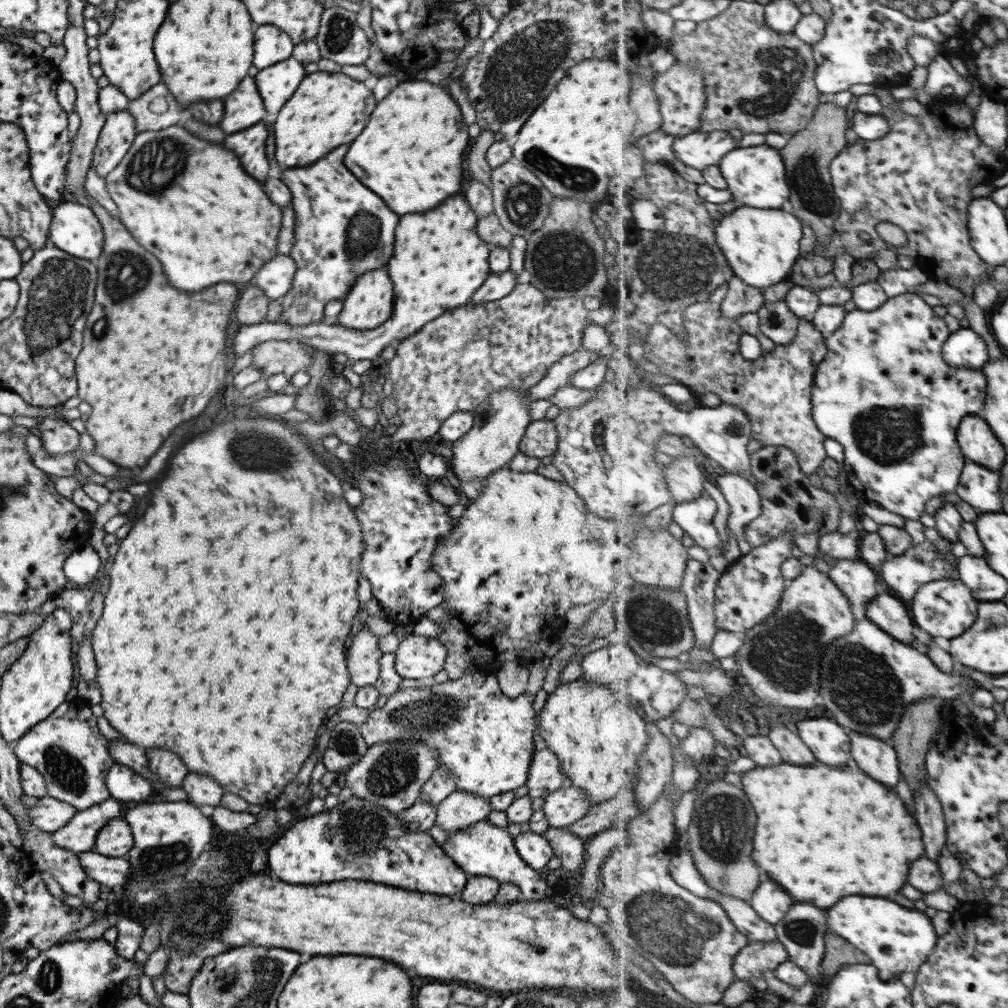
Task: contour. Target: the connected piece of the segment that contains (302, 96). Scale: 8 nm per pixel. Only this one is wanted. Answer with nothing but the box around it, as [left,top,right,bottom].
[272,71,375,168]

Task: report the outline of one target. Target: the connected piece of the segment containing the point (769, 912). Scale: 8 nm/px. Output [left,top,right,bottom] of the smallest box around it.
[750,874,795,925]

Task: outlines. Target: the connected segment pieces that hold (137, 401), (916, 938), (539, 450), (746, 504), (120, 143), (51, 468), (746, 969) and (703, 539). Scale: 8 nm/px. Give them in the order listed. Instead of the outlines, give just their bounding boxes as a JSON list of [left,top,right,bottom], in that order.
[[74,195,237,469],[828,896,939,978],[518,419,557,458],[714,472,763,555],[91,109,136,178],[23,433,76,476],[733,941,790,984],[674,491,724,556]]

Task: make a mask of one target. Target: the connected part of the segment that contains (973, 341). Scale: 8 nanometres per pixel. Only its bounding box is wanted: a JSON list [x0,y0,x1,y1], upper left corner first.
[943,327,989,369]

